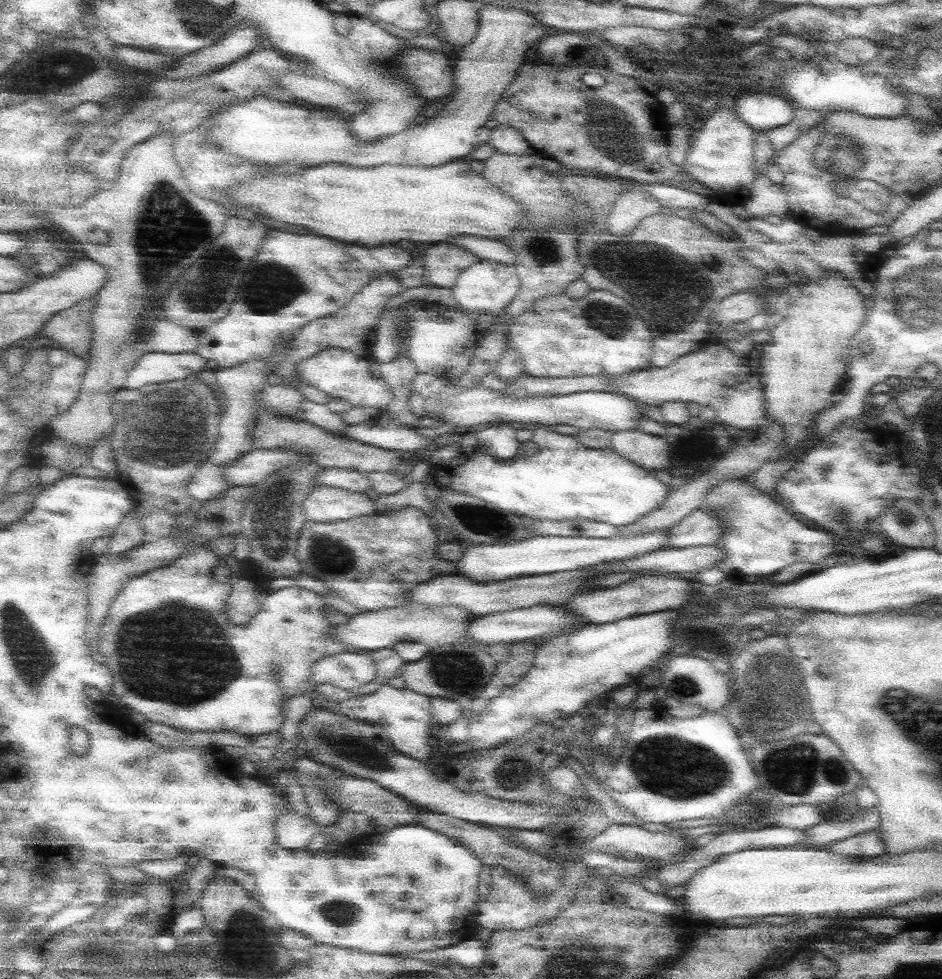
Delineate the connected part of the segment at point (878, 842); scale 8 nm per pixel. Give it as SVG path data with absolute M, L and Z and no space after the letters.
M869 830L831 844L828 849L836 854L872 858L885 853L887 842L878 830Z

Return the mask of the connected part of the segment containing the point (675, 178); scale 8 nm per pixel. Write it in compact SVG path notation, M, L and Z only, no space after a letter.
M526 60L521 67L517 70L516 78L513 79L513 83L505 90L505 94L501 96L501 100L497 102L497 107L494 109L492 119L497 120L499 124L509 124L514 128L520 130L523 133L524 138L528 141L528 144L538 152L538 155L544 156L545 158L557 158L561 165L563 166L563 172L574 172L574 174L578 174L578 172L582 174L600 174L600 176L610 176L622 178L630 178L630 182L634 182L635 184L640 184L643 186L644 184L668 184L670 186L674 185L680 188L684 188L684 190L690 190L690 192L696 192L696 194L702 194L702 196L706 196L706 198L712 199L714 197L714 191L710 190L707 186L704 186L704 183L698 182L695 178L692 178L686 170L684 170L683 166L678 166L672 162L672 159L669 155L669 146L668 146L668 128L664 128L664 126L668 126L668 120L666 120L666 106L663 105L656 98L655 94L651 94L644 87L642 87L641 83L636 80L634 77L631 77L630 73L614 73L608 66L604 68L599 68L598 66L593 66L592 71L595 73L599 73L605 79L605 83L602 87L593 88L587 86L582 79L586 70L590 69L580 69L580 68L565 68L562 70L559 67L552 66L551 64L542 64L541 62L530 62Z

